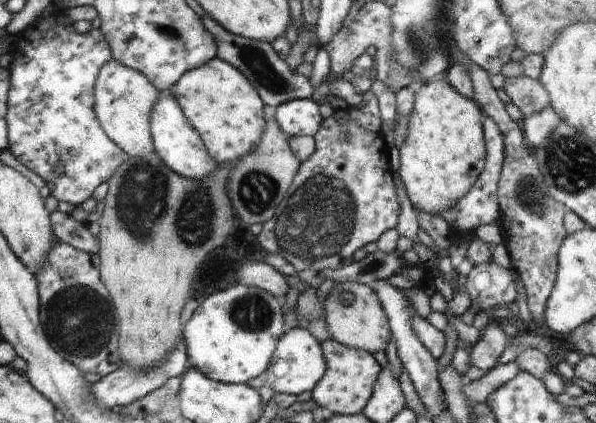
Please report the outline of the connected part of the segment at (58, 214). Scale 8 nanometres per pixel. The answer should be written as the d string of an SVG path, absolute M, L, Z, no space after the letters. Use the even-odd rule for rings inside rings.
M57 209L53 211L51 230L61 243L73 245L88 253L98 254L100 251L98 236L93 236L85 224L79 224L70 214Z

